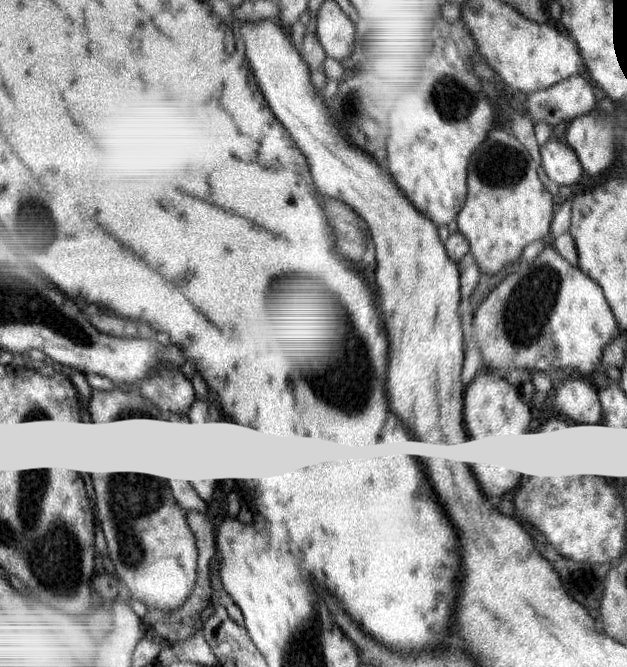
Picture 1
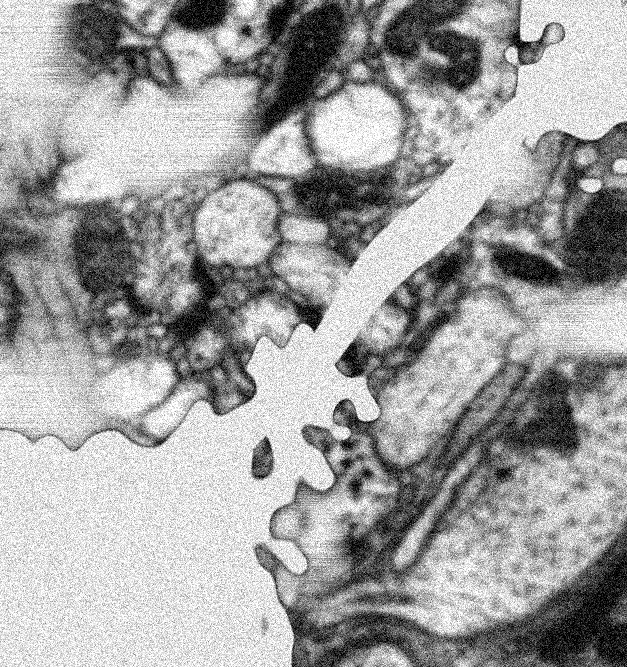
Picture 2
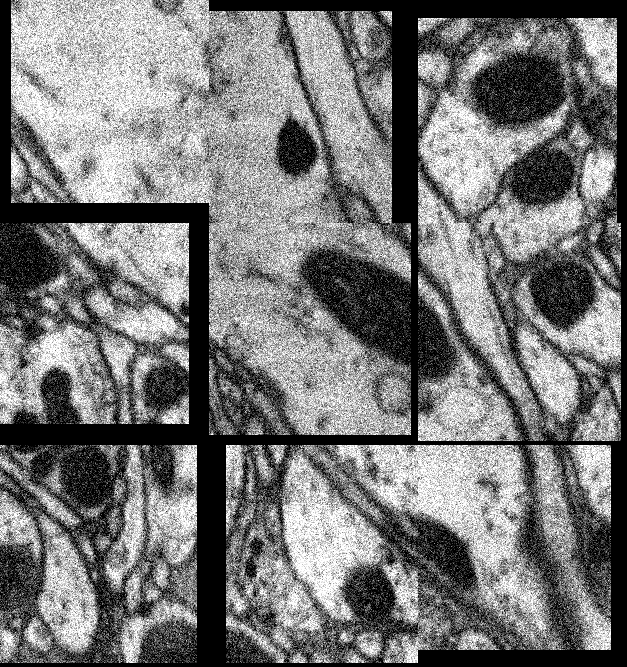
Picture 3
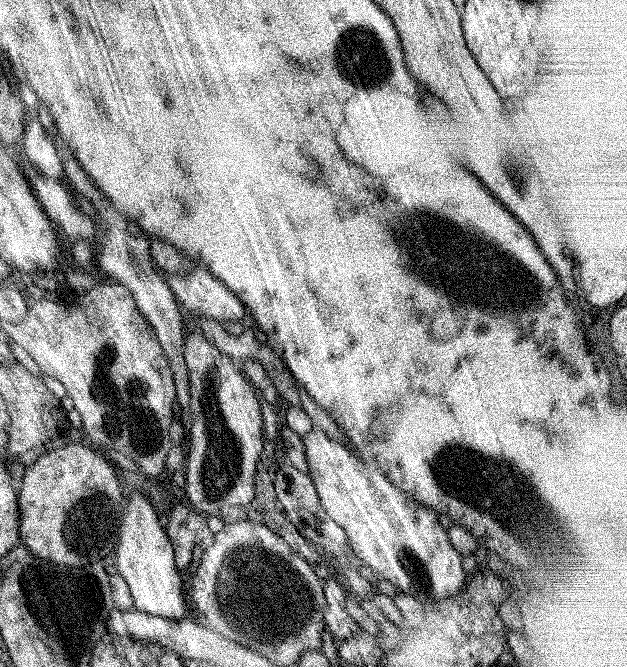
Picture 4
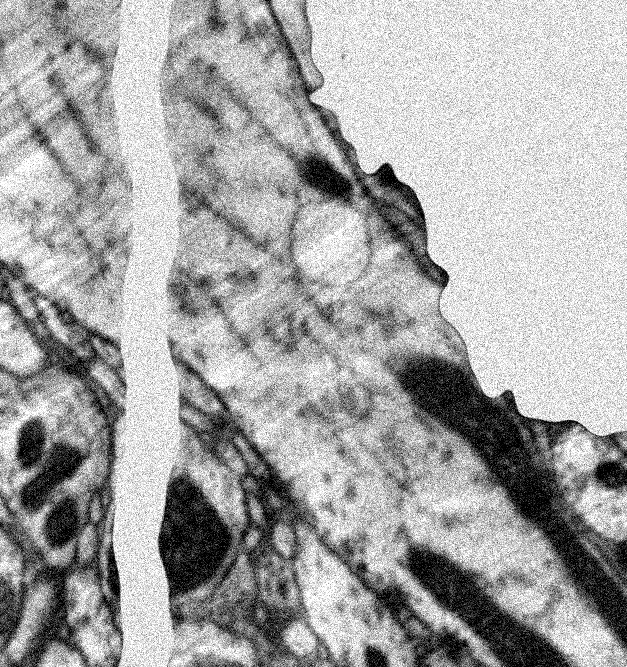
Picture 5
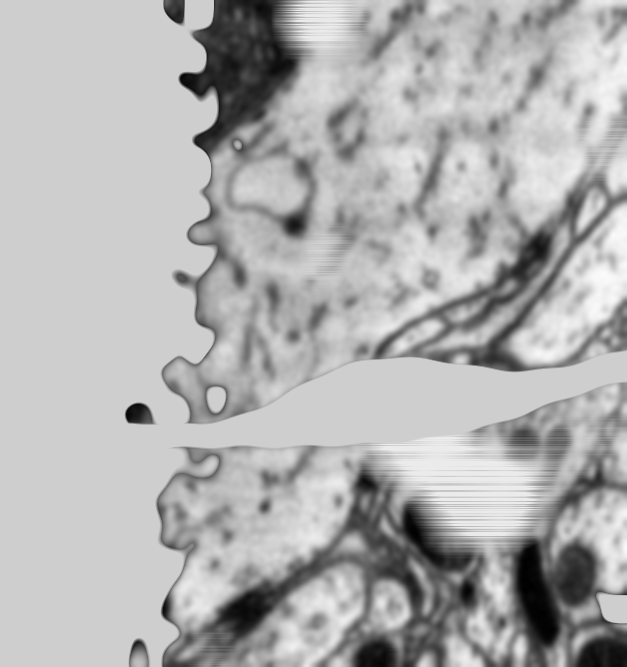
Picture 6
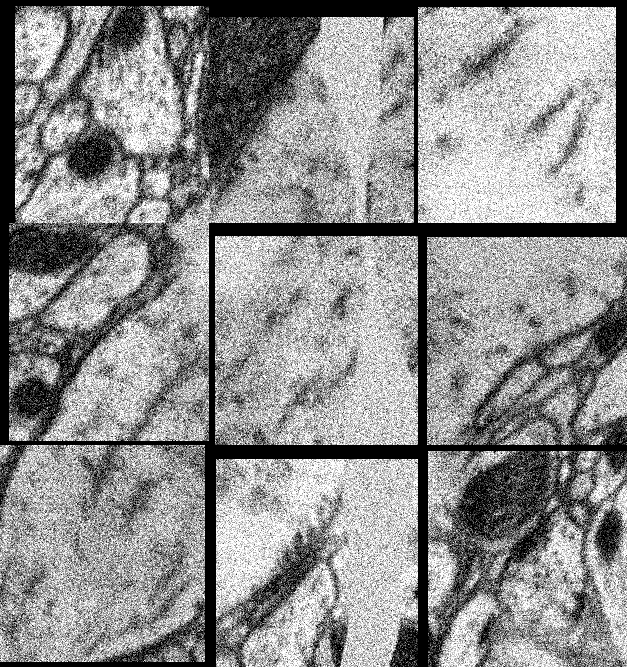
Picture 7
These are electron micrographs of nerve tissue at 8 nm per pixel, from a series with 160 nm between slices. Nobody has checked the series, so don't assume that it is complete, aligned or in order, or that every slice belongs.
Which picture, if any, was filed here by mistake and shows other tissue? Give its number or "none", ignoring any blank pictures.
2

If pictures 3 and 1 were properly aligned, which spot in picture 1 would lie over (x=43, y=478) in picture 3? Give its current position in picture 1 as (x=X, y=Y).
(x=20, y=575)

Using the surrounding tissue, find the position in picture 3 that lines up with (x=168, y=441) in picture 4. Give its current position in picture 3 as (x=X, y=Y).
(x=109, y=491)

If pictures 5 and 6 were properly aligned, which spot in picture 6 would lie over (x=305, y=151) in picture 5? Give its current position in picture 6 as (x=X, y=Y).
(x=304, y=102)

